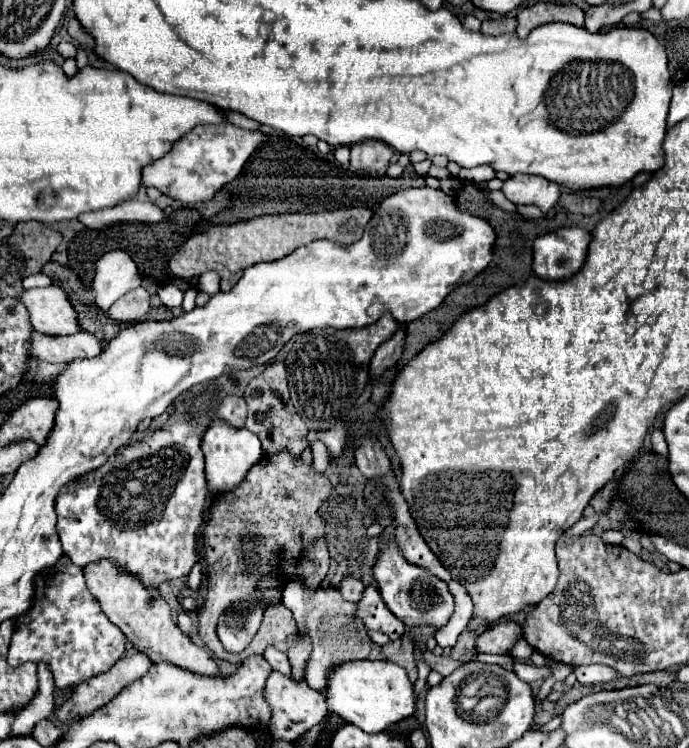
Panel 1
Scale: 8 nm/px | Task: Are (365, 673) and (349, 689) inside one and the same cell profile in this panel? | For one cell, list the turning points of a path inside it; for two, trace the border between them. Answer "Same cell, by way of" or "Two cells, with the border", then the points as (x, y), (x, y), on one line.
Same cell, by way of (352, 676)

